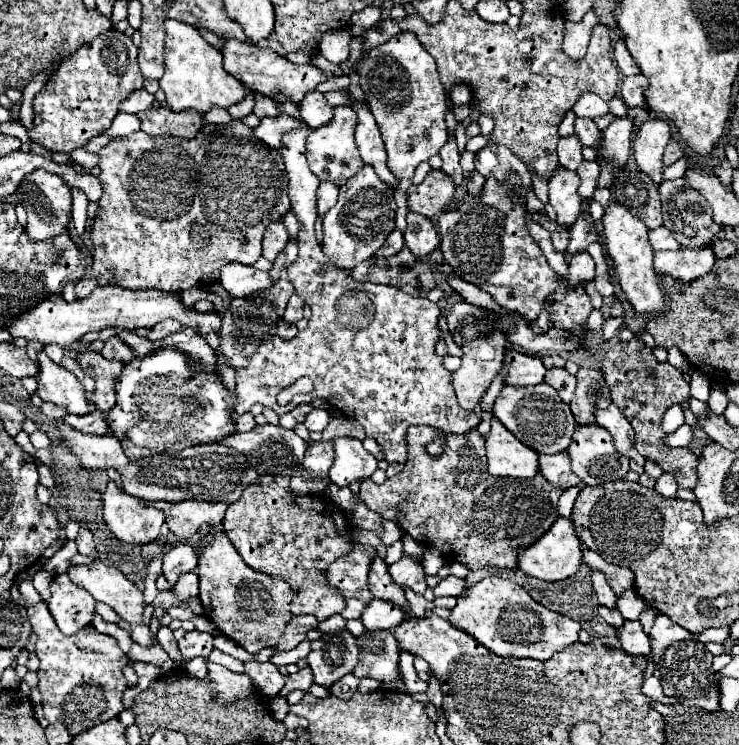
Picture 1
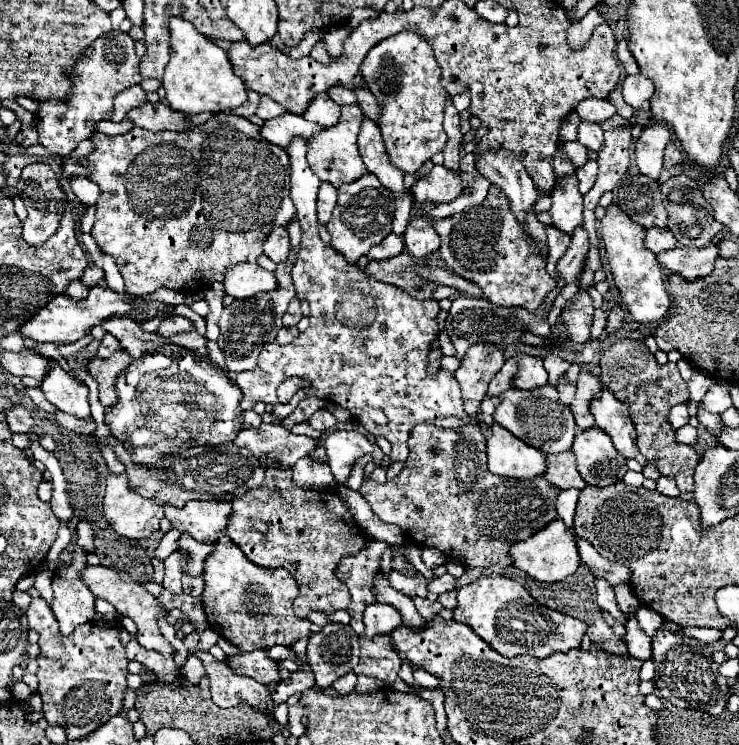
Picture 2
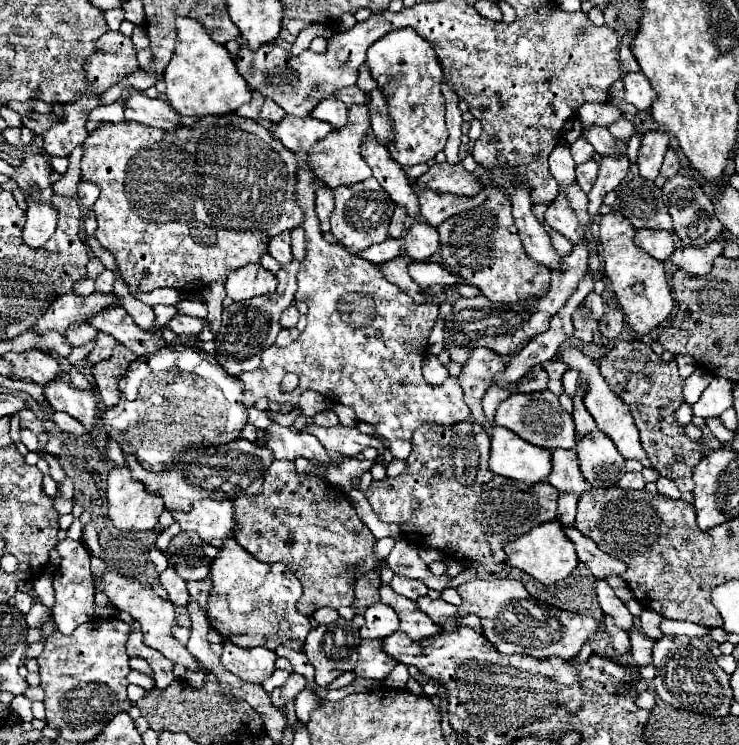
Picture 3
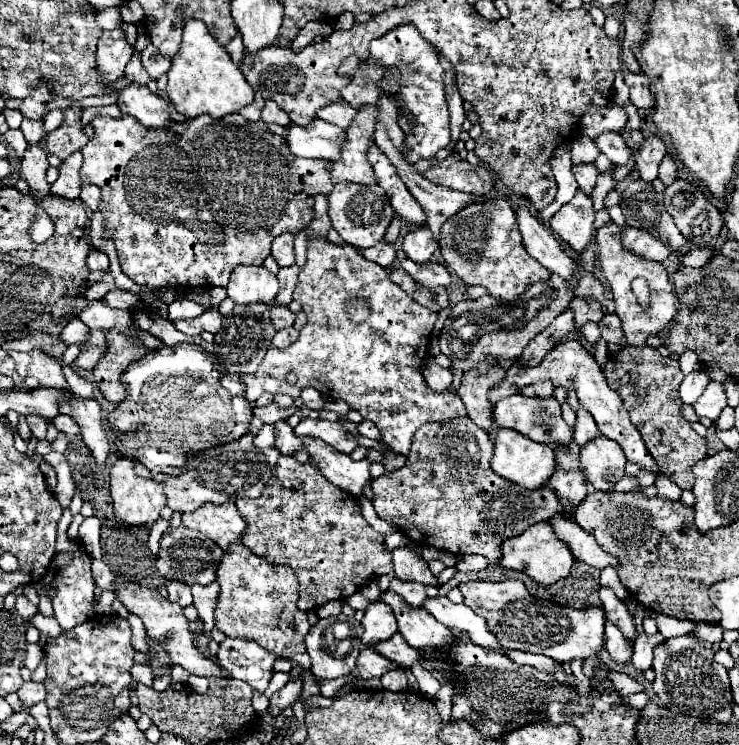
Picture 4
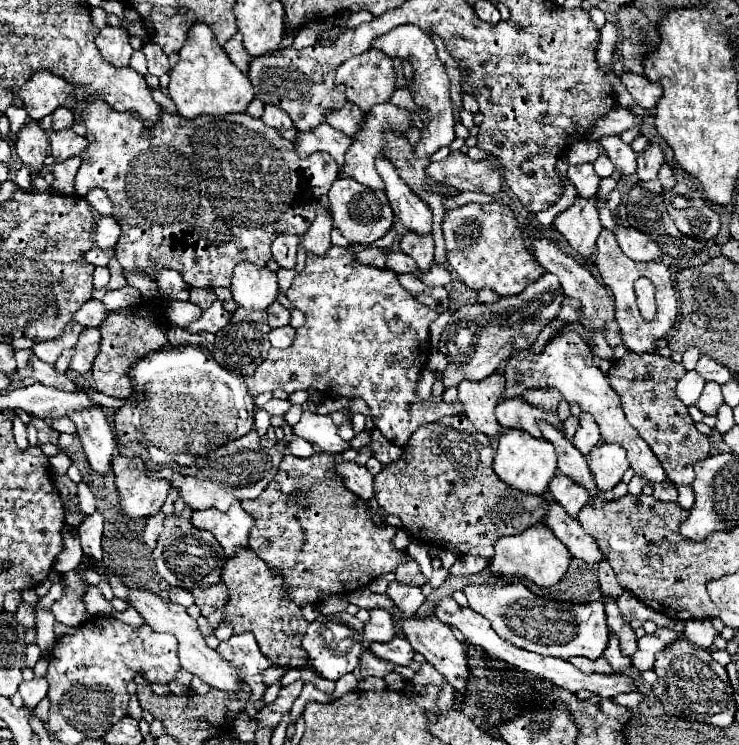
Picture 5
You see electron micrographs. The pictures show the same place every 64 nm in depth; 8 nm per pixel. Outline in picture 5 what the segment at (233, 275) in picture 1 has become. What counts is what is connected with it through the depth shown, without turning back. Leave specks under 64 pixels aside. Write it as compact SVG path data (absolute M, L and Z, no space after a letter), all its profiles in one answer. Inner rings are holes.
M240 262L232 276L232 298L246 310L266 310L278 296L276 274L252 262Z

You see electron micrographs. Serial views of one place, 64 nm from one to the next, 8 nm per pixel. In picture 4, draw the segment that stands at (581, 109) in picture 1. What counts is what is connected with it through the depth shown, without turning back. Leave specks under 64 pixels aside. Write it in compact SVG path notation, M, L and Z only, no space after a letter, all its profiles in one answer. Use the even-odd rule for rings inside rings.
M606 106L606 108L588 108L582 116L582 134L588 138L596 138L602 132L622 132L628 124L628 116L622 106Z

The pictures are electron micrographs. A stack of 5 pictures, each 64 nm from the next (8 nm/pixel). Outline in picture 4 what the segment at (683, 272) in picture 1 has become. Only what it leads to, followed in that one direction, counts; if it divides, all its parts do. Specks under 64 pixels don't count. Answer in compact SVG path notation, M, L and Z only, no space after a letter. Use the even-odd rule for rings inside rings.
M698 248L698 250L692 250L692 252L684 254L682 262L684 262L686 266L700 268L700 266L704 266L712 256L714 256L714 254L712 254L712 248Z

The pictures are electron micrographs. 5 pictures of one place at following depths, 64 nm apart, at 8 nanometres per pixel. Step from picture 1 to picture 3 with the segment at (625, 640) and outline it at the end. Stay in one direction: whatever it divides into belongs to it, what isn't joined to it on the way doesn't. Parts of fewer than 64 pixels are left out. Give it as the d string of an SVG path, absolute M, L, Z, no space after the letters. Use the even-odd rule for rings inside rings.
M630 630L630 644L632 644L632 658L636 662L638 668L642 666L648 666L652 662L652 646L654 646L654 640L644 636L642 632L638 630Z

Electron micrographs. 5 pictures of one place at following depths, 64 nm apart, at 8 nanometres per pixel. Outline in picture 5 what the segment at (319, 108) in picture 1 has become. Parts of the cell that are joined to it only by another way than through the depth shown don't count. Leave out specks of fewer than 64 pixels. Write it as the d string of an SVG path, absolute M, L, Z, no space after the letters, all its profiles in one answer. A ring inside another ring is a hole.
M354 104L348 106L346 110L338 110L338 112L332 112L328 114L328 124L336 130L340 130L342 134L346 134L348 138L352 138L360 128L362 128L362 122L366 120L366 112L362 112L360 108L356 108Z

